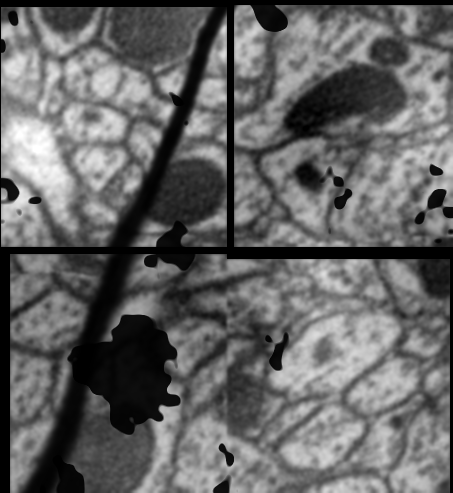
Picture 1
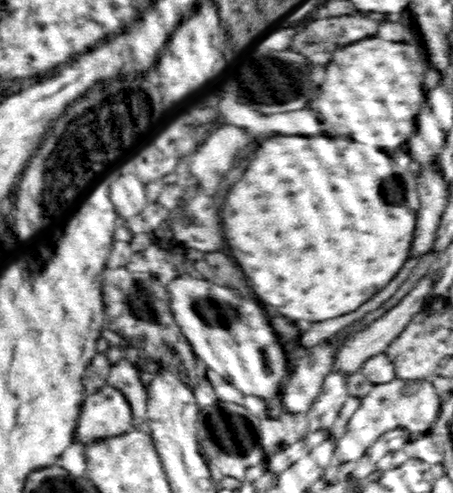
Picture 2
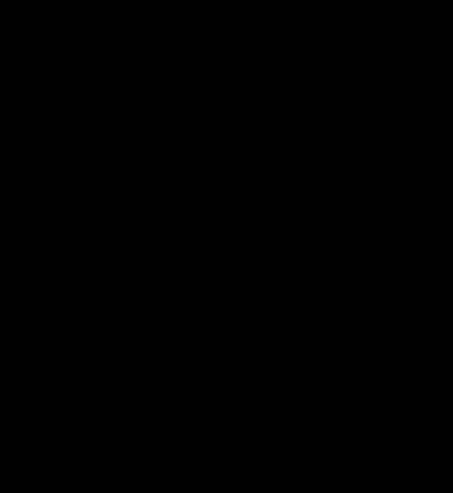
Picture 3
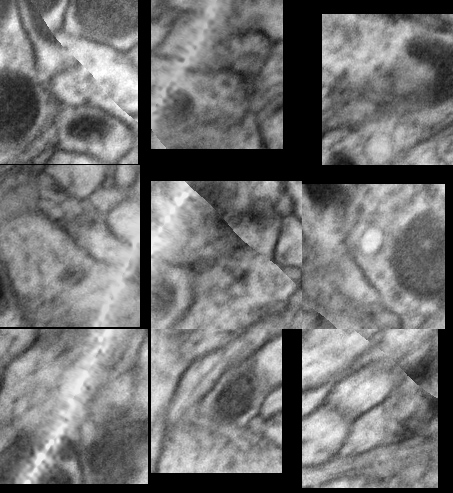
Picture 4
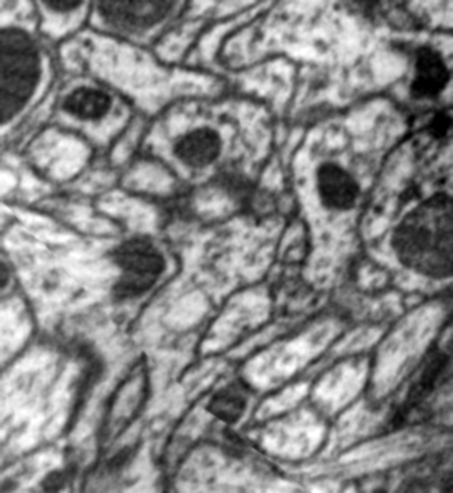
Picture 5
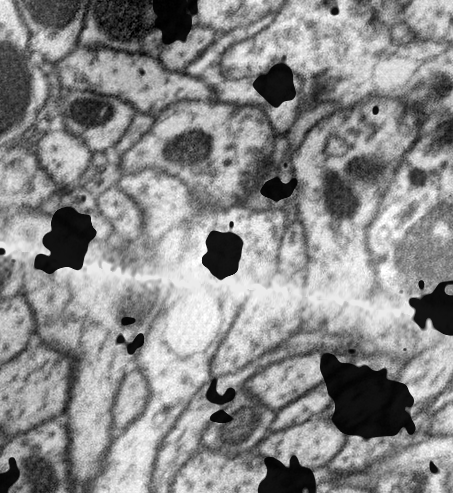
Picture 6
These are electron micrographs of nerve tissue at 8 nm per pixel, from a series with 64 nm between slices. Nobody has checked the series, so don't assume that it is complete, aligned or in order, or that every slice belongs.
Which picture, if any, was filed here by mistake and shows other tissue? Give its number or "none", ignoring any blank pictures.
2

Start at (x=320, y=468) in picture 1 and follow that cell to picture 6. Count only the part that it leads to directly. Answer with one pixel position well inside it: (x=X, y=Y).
(x=307, y=447)

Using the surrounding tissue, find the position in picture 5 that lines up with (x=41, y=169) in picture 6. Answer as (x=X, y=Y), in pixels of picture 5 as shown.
(x=28, y=172)

